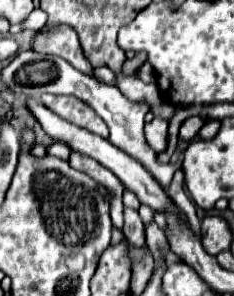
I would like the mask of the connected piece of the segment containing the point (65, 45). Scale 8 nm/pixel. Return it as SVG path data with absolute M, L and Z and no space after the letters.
M53 29L51 33L37 33L35 35L35 43L33 49L39 53L51 53L51 55L59 55L63 59L67 59L71 65L75 65L81 71L91 73L91 65L87 65L87 61L83 61L83 53L79 49L79 39L75 37L73 29Z

